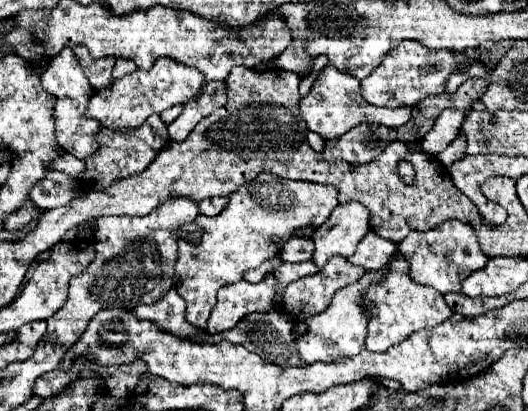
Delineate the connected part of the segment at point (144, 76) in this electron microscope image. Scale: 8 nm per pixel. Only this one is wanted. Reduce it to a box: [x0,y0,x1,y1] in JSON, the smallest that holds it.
[86,57,204,129]

